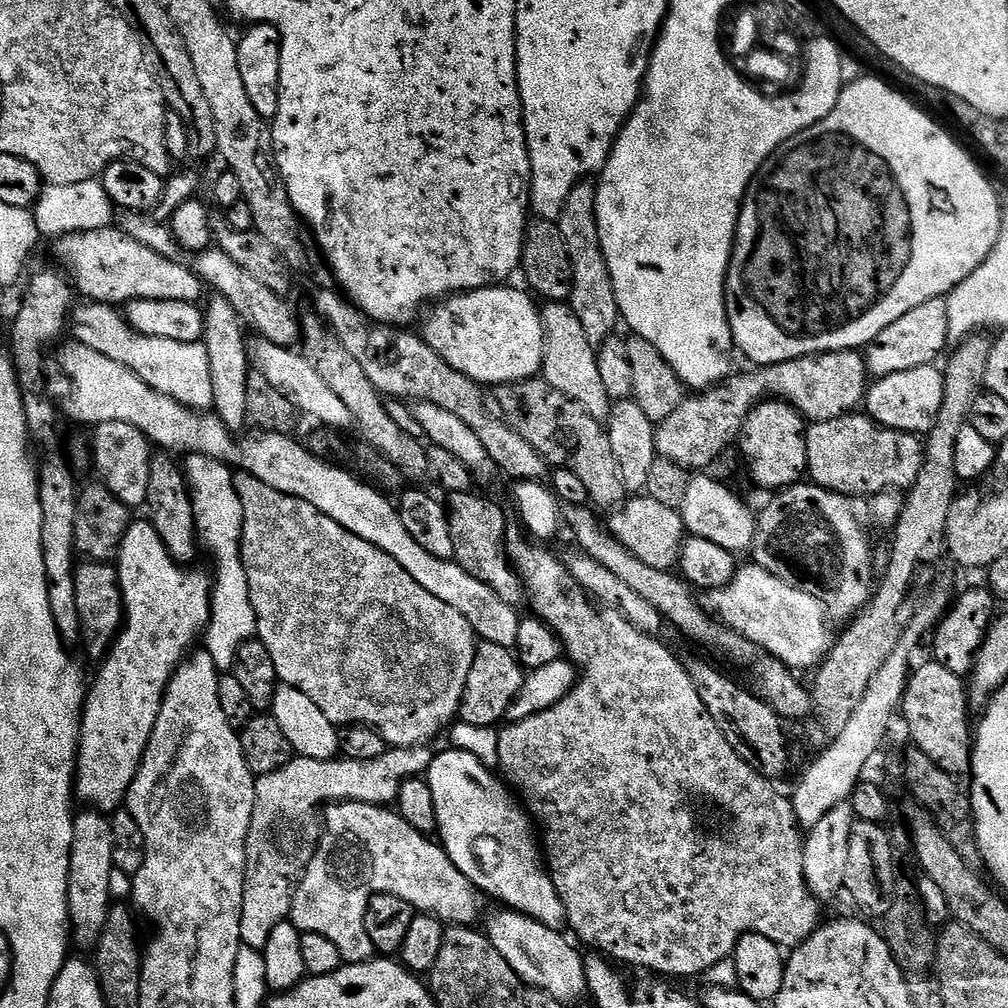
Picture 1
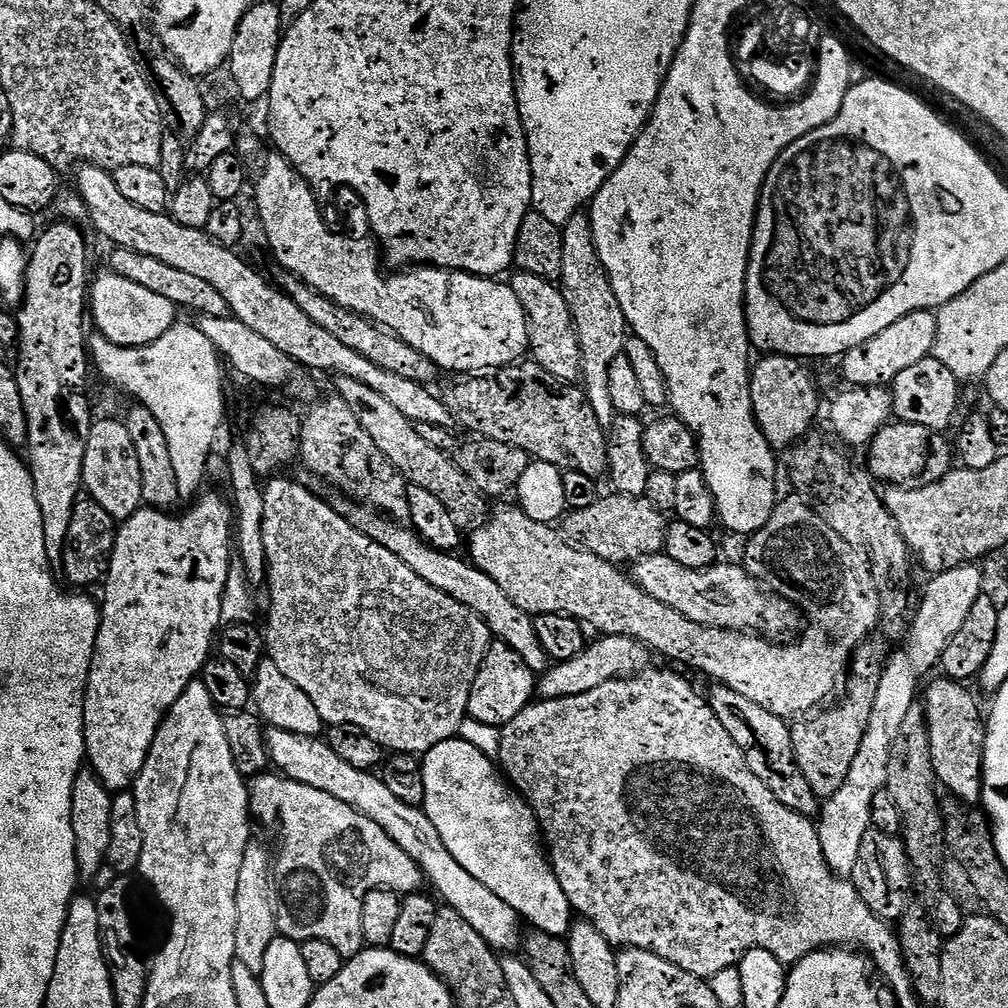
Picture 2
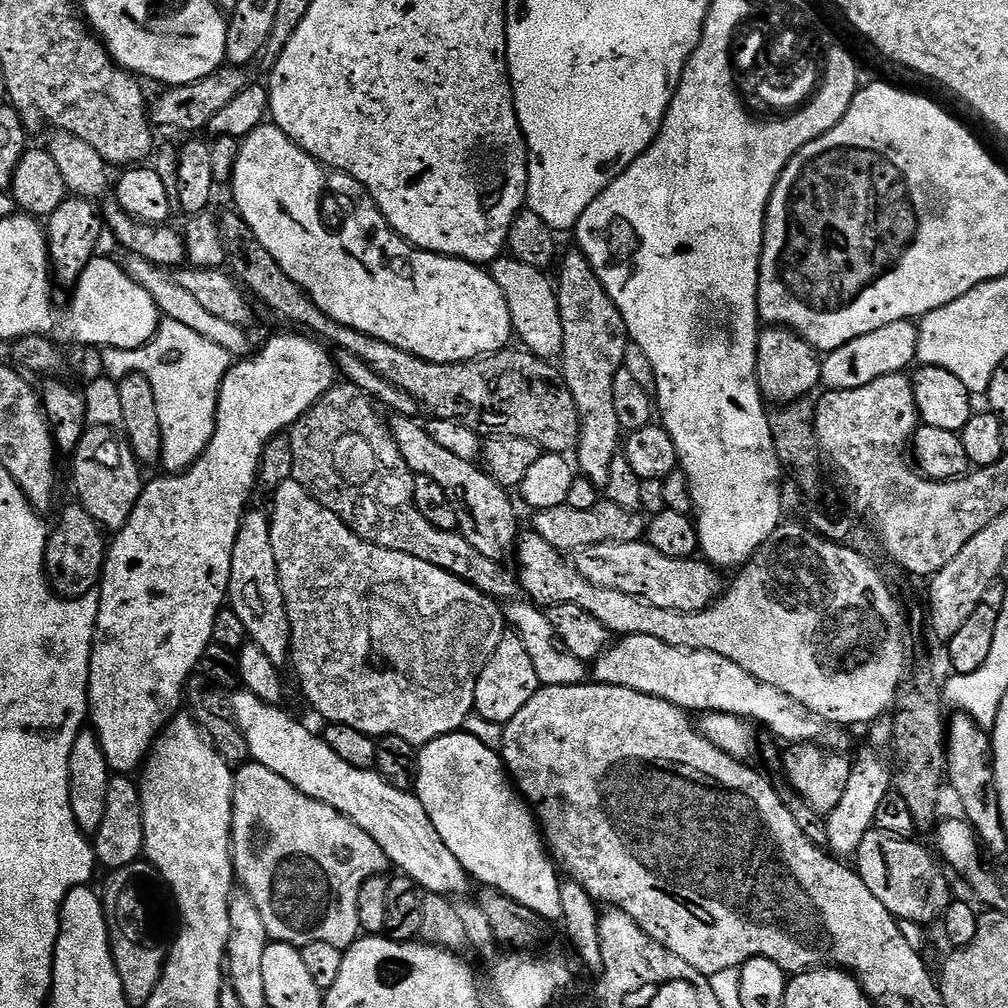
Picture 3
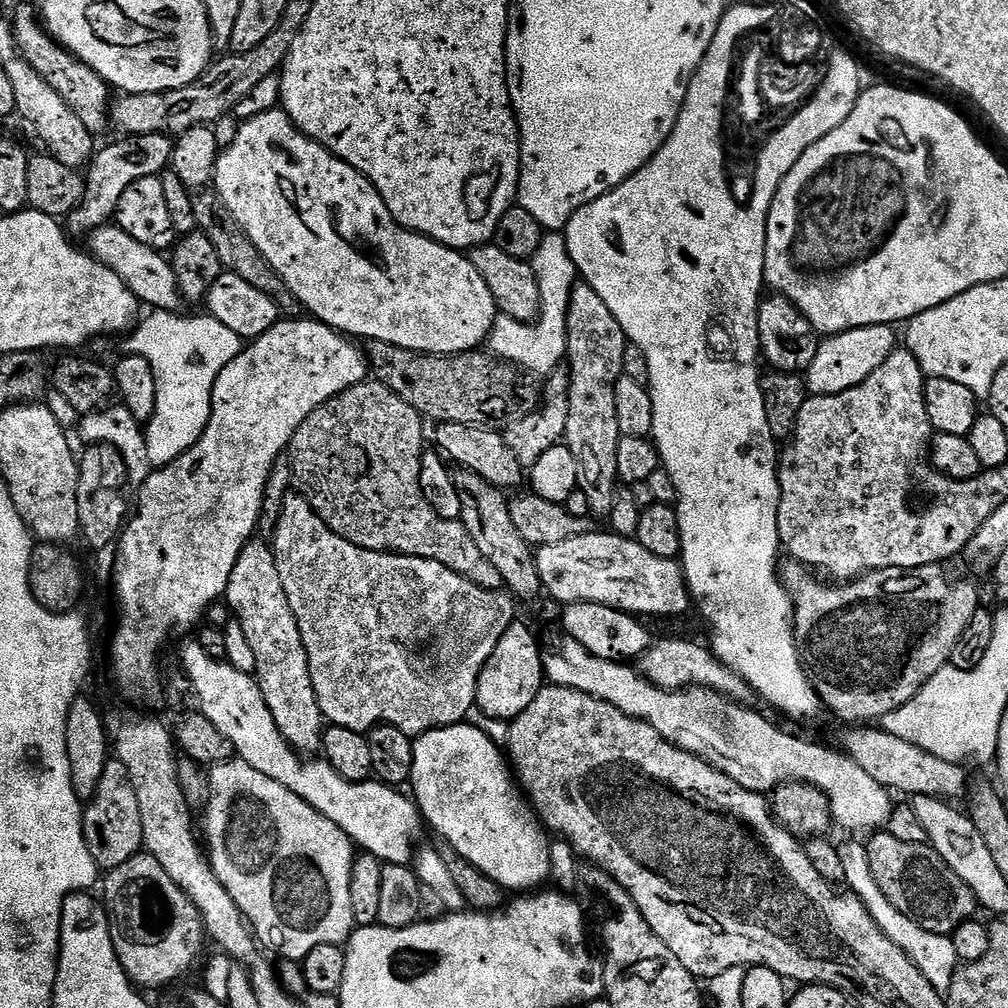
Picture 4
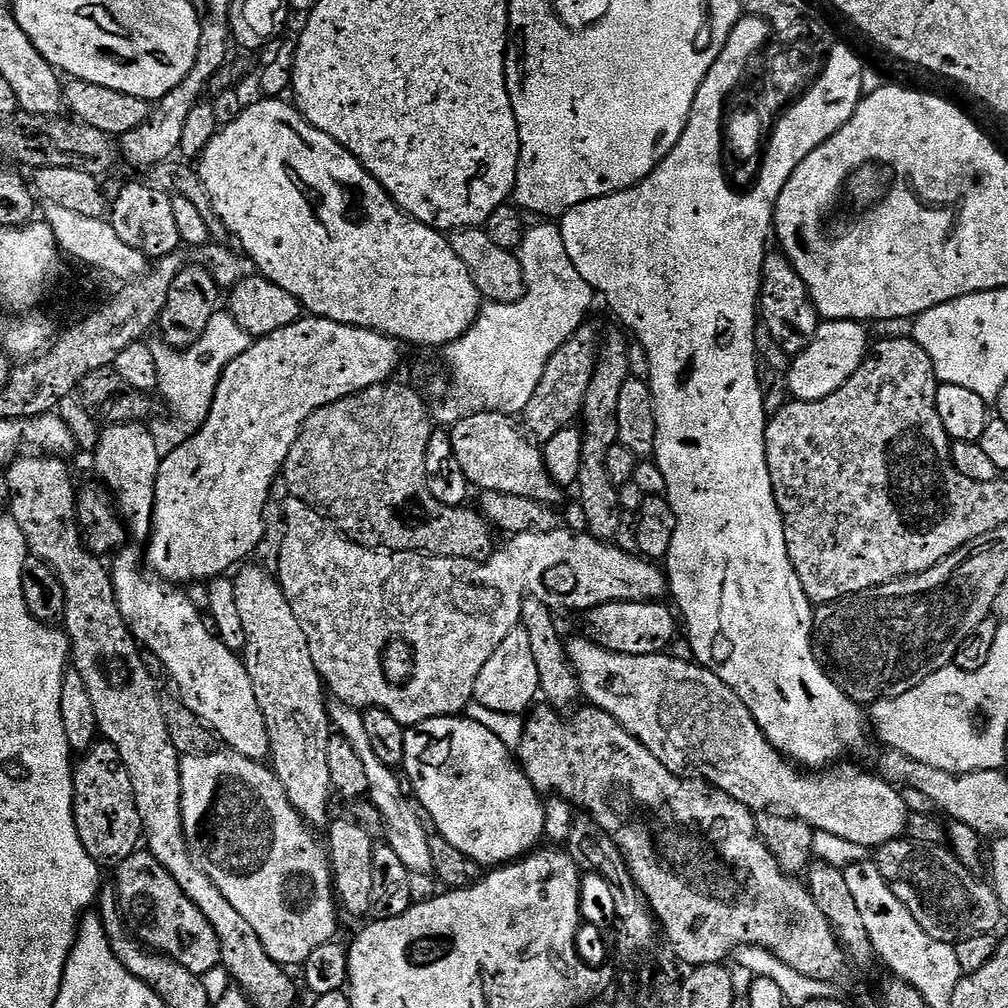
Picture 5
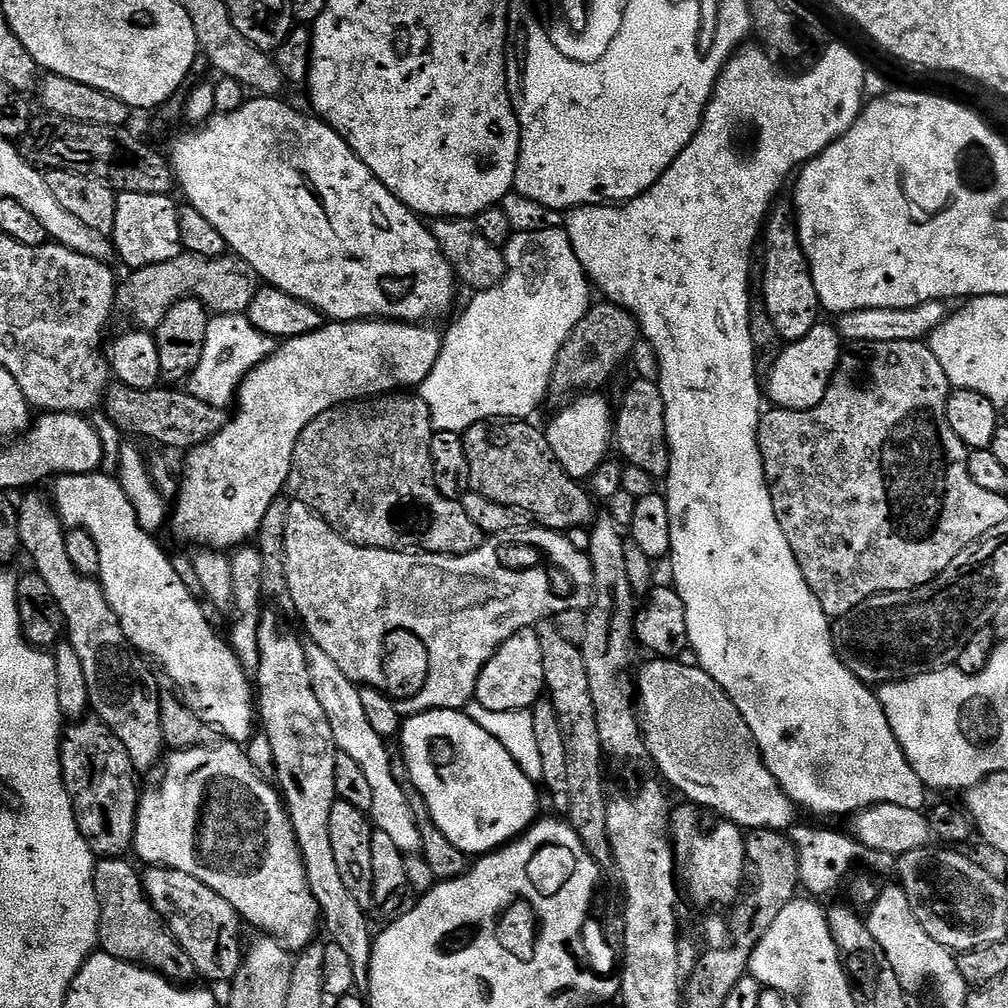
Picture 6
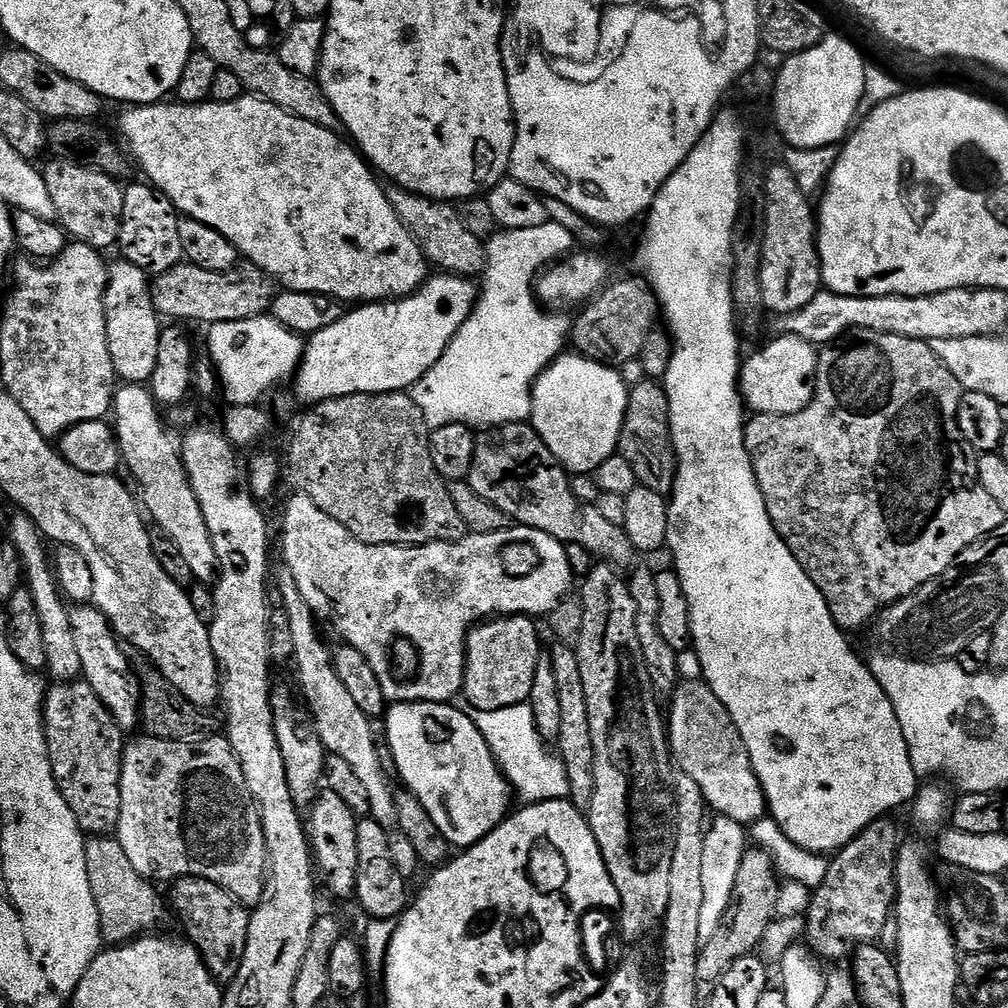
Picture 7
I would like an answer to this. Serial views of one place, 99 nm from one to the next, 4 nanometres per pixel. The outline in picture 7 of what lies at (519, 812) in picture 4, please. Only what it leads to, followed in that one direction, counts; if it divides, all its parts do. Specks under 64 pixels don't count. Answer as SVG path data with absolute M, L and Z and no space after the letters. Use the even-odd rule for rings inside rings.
M448 702L393 703L386 712L386 731L392 751L392 764L404 779L401 780L403 787L410 789L420 799L422 806L426 806L426 814L434 818L434 826L442 830L449 845L456 847L457 844L457 849L460 850L471 848L508 819L513 807L511 804L514 801L514 789L504 777L504 771L498 766L486 738L482 738L478 726L470 722L467 712L459 712Z

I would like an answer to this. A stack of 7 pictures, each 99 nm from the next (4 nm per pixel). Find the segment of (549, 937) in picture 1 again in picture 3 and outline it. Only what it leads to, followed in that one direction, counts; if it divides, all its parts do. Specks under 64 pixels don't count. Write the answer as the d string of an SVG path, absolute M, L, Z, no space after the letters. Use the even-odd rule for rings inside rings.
M236 690L231 693L232 709L230 715L236 724L242 730L246 738L248 755L253 761L266 770L274 770L281 778L286 778L290 786L302 790L310 798L322 802L326 806L334 806L350 822L362 826L378 846L386 854L389 865L393 869L399 870L403 875L409 876L414 882L418 882L424 887L425 893L435 894L437 896L455 897L455 892L464 892L470 885L470 877L467 870L450 854L450 846L442 842L442 834L434 830L434 822L430 822L430 814L422 806L422 802L412 792L403 792L394 786L390 786L384 781L375 770L367 768L355 768L350 766L350 762L342 762L330 746L326 746L323 735L311 732L304 724L299 724L288 712L283 712L283 707L275 704L262 702L253 692L247 690Z

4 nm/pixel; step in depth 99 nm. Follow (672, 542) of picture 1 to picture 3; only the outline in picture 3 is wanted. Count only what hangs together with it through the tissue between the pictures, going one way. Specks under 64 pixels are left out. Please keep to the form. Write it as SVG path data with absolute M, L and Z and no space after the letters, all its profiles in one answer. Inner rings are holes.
M601 498L594 506L590 506L590 510L574 510L566 503L536 512L533 517L531 531L536 532L538 538L550 542L550 546L554 546L561 554L575 554L581 548L599 544L634 542L640 540L646 532L646 520L640 512L622 510L622 506L614 506L614 502L606 498Z

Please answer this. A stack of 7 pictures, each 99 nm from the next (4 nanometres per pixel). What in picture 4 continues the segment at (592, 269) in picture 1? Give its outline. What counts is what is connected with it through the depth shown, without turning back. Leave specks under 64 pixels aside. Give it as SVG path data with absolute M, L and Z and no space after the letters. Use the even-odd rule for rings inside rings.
M577 282L570 294L568 307L568 355L566 367L570 378L570 418L566 418L566 434L563 443L574 454L574 466L578 466L578 482L576 487L586 494L590 502L592 516L611 517L612 507L618 495L618 446L621 434L618 430L618 406L614 406L614 390L616 381L624 375L624 355L629 342L624 337L622 326L618 326L618 318L610 314L606 302L598 298L594 286Z

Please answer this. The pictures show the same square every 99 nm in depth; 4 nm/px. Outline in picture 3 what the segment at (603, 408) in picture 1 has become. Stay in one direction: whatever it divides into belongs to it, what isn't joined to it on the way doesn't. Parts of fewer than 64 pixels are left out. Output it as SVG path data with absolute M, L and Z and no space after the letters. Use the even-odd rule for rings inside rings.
M507 254L493 260L490 271L494 282L498 282L498 290L502 290L506 298L506 306L510 306L510 322L515 339L521 340L524 343L521 345L540 360L555 361L555 356L557 359L563 353L564 335L553 277L551 280L545 269L526 266L526 262L518 262Z

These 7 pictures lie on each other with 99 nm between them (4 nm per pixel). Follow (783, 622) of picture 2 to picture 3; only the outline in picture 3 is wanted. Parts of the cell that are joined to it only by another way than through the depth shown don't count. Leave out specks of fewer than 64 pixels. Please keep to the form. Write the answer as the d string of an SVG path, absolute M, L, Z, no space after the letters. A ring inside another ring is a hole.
M640 540L581 548L575 553L574 567L582 574L582 578L597 588L609 588L637 596L666 610L701 612L704 608L711 608L722 592L720 580L716 577L718 572L713 565L700 558L666 558L666 554L658 554L658 550Z

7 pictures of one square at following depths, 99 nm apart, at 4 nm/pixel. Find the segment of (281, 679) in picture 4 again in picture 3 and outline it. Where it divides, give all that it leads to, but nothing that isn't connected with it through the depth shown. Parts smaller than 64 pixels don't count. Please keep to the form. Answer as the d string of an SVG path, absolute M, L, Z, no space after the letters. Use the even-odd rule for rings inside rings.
M249 510L242 518L238 538L234 538L234 554L230 558L230 582L227 603L242 618L251 643L260 647L262 654L277 666L289 663L292 639L286 614L286 602L282 598L282 586L278 578L278 562L274 562L274 546L270 546L269 513Z

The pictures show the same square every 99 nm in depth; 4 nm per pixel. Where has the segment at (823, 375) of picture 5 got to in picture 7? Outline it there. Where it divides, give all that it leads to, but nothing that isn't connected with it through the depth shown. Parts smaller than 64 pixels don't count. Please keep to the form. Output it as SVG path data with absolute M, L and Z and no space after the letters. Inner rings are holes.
M777 335L777 340L760 348L743 361L740 370L740 394L753 413L762 416L798 414L812 401L816 389L817 345L797 336Z

